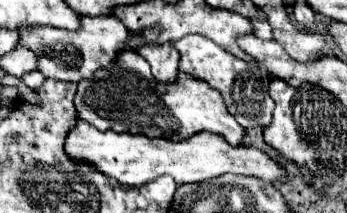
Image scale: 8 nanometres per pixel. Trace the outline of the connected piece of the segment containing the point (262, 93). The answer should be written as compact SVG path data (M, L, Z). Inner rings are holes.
M188 35L182 37L180 41L174 43L176 49L182 53L180 59L180 71L206 81L212 89L220 91L220 95L224 97L224 103L230 111L230 115L244 127L244 129L252 129L252 127L266 127L272 121L272 109L274 109L274 101L268 95L268 83L270 83L270 75L266 69L262 69L260 65L246 65L246 61L230 55L228 51L220 49L216 43L212 43L210 39L202 37L202 35Z

